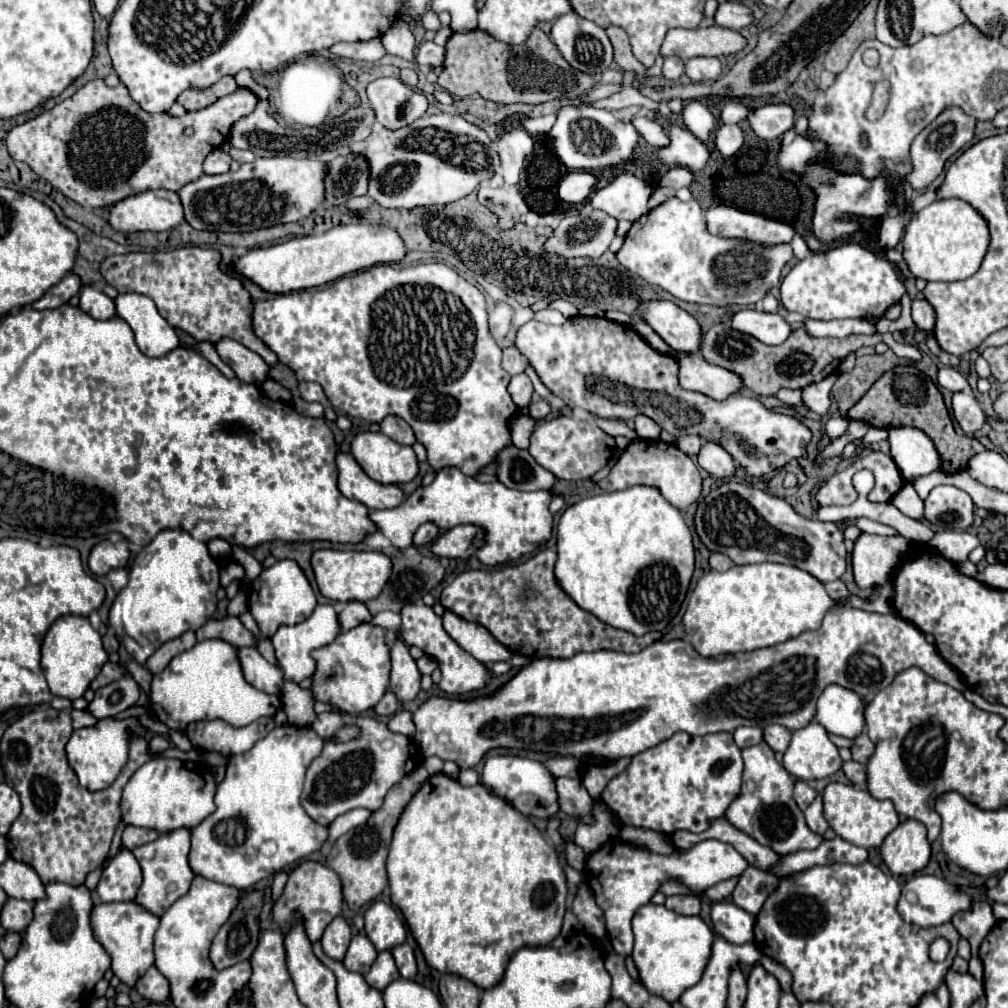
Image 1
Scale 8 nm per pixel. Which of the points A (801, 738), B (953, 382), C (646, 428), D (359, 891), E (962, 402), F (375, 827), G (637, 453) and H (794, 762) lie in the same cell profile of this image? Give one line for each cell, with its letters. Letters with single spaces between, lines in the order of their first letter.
A H
B
C
D F
E
G

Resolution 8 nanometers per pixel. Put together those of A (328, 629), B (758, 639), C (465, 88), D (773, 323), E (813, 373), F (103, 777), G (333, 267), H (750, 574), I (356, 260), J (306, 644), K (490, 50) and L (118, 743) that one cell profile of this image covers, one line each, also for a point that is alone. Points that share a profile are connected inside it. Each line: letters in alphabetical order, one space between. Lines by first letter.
A J
B H
C K
D
E
F L
G I

